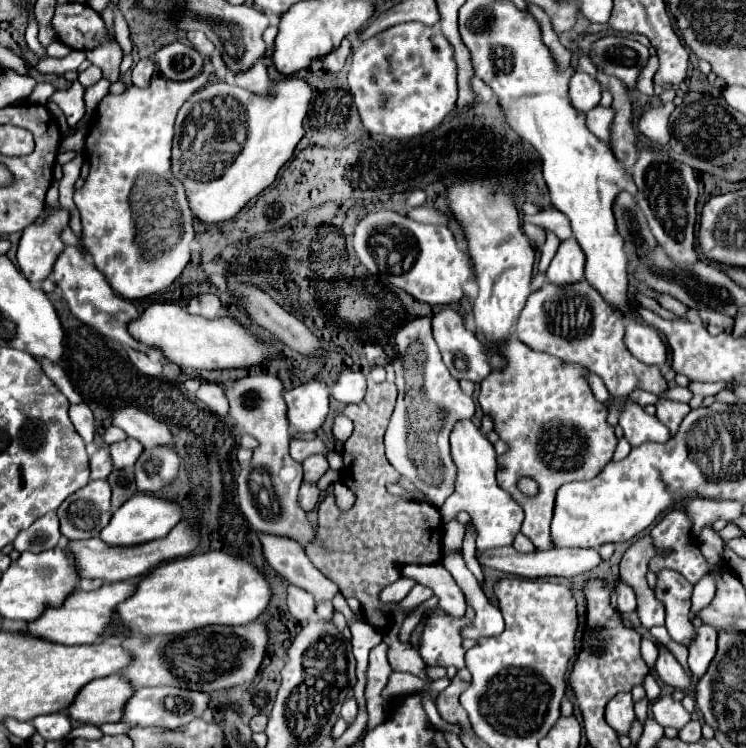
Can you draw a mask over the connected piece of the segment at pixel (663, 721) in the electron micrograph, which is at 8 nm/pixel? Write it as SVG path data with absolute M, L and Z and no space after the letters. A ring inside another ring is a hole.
M671 694L657 698L651 704L651 710L653 710L653 718L661 726L673 726L673 728L681 730L691 720L691 714L683 708L683 704L679 700L671 698Z

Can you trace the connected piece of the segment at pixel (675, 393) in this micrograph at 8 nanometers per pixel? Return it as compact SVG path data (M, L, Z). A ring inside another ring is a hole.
M677 386L677 388L671 388L671 390L667 392L667 398L677 400L677 402L689 402L689 400L693 398L693 392L691 392L689 388L681 388L681 386Z

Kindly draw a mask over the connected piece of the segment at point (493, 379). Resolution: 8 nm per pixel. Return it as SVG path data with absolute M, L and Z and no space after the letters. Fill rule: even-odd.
M509 336L503 342L499 342L495 348L495 354L501 356L507 364L501 370L493 370L481 382L479 404L483 412L493 418L493 426L499 438L505 440L505 444L509 446L505 454L497 456L497 484L523 506L525 520L523 520L521 532L535 544L537 550L549 550L551 548L549 524L553 518L555 492L565 482L591 480L595 478L597 472L601 472L601 468L613 458L613 452L617 446L615 428L607 424L607 406L597 402L591 392L589 380L585 376L589 370L585 366L567 364L567 362L561 362L559 358L553 358L551 354L529 350L529 346L519 342L515 336ZM523 476L535 478L539 486L539 492L535 496L525 496L517 488L517 482Z

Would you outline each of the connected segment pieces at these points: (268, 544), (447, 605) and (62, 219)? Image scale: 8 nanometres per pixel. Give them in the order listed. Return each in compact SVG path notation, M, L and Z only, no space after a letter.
M259 534L259 540L267 564L289 584L311 592L315 600L331 600L339 592L339 588L329 582L329 578L325 578L307 556L303 556L301 544L273 534Z
M409 564L409 566L403 568L403 574L409 576L409 578L415 578L419 584L433 588L435 596L439 598L437 608L441 608L441 610L445 610L453 616L465 614L467 604L465 604L463 592L455 584L453 576L441 564L427 564L427 566Z
M55 206L45 214L41 224L33 222L23 230L17 246L17 262L31 284L39 284L51 274L55 260L65 248L61 232L69 226L69 220L71 212L63 206Z

